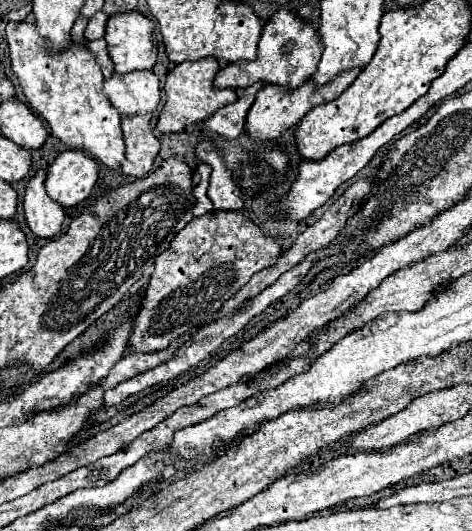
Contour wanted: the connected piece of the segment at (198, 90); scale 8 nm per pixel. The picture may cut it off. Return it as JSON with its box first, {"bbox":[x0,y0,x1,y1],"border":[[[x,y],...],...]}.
{"bbox":[156,58,236,132],"border":[[[202,58],[196,62],[174,66],[166,78],[166,86],[164,86],[166,104],[160,112],[156,128],[160,132],[182,132],[190,124],[196,124],[200,120],[208,120],[218,108],[232,104],[236,98],[236,92],[234,90],[218,90],[212,84],[218,70],[220,70],[220,66],[218,66],[216,58]]]}

